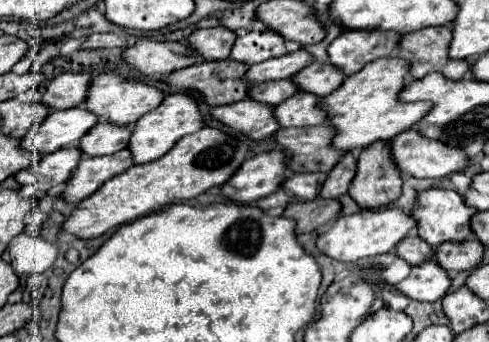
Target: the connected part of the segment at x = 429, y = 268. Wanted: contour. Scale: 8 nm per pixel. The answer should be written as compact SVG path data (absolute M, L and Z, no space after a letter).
M421 263L411 269L411 275L403 279L397 289L415 301L437 301L447 295L451 287L449 273L437 263Z

